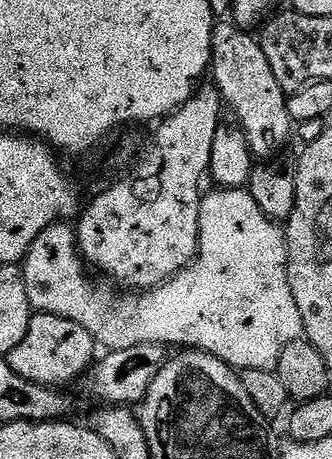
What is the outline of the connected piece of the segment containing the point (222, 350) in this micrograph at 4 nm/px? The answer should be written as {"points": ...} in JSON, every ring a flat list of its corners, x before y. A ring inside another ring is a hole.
{"points":[[221,188,212,190,212,193,205,195,200,202,200,251,195,260,187,268,180,269,176,275,169,278,159,288,153,288,145,291,143,294,132,294,129,300,115,300,108,292,103,292,90,277,86,271,86,265,80,255,80,247,76,244,75,227,68,222,57,222,42,230,38,238,30,246,30,250,24,255,22,261,22,271,24,281,26,282,26,294,30,298,33,309,36,312,45,312,54,314,58,318,70,318,70,322,78,322,78,326,86,326,90,330,92,339,96,341,101,349,108,352,117,352,118,350,130,350,130,346,146,346,147,344,158,344,169,346,173,344,176,350,195,350,198,352,208,352,214,358,226,362,230,367,243,370,266,370,267,372,279,369,282,350,290,346,290,342,301,339,304,336,304,323,302,314,298,310,298,302,294,302,294,290,290,290,290,277,288,276,288,242,286,232,277,221,272,220,258,206,250,192,242,188]]}

